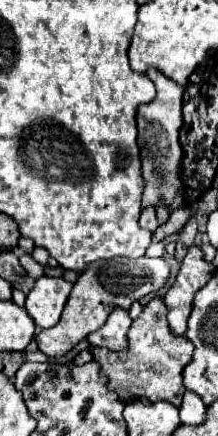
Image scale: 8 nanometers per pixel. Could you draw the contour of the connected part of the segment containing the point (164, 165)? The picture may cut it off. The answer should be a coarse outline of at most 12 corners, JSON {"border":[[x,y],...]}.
{"border":[[150,67],[136,109],[142,205],[182,201],[184,87]]}

